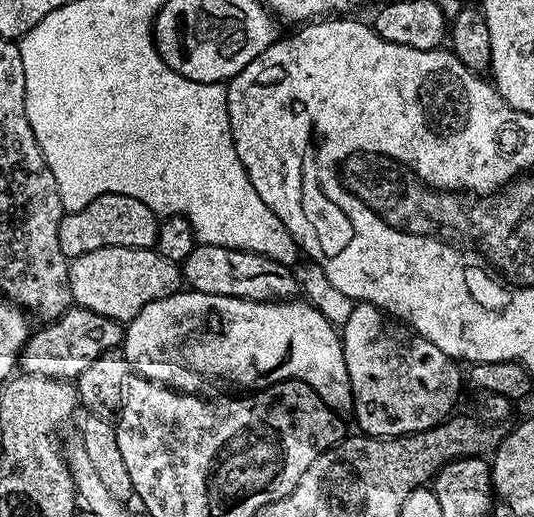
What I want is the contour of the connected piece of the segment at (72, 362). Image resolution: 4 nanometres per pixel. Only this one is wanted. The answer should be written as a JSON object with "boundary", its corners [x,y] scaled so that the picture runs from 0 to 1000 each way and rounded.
{"boundary":[[[133,596],[112,613],[99,617],[81,638],[66,636],[34,687],[34,708],[39,721],[84,731],[142,735],[180,689],[195,689],[195,681],[223,675],[232,662],[230,625],[210,619],[202,611],[187,611],[187,603]]]}

